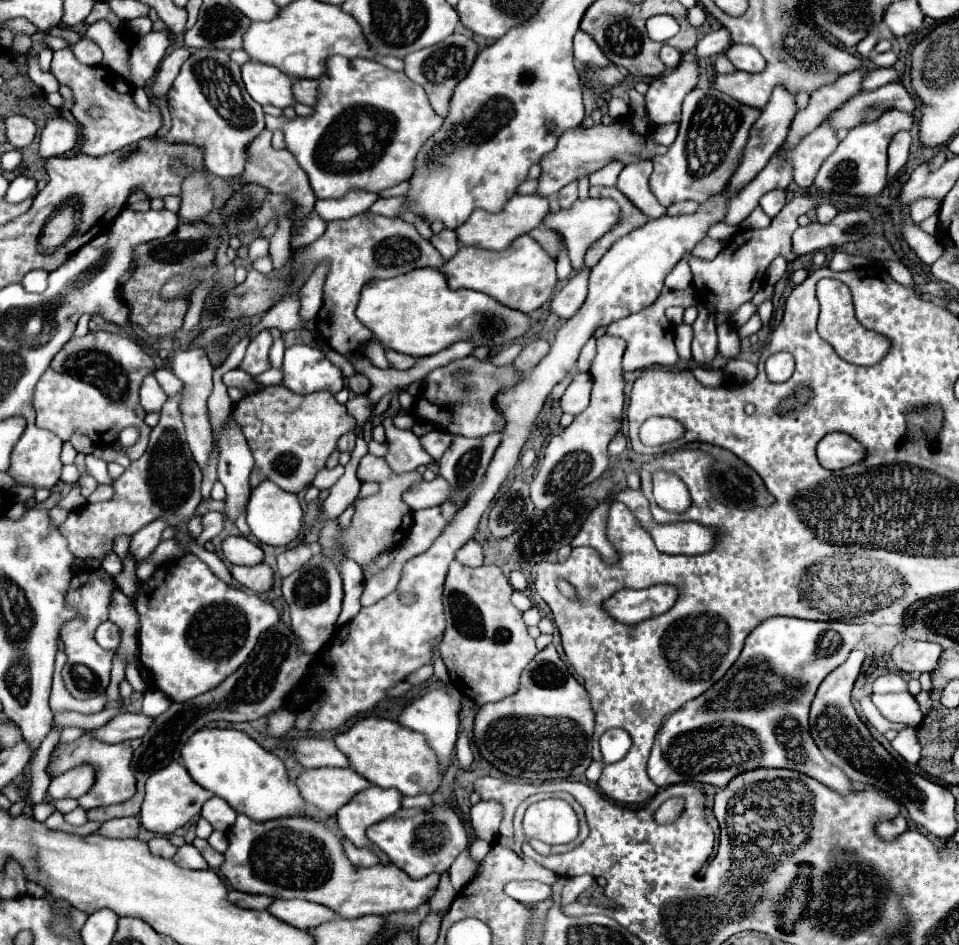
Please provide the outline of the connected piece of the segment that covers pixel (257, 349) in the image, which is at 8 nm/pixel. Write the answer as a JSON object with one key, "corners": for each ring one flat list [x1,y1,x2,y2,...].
{"corners":[[263,330,257,338,253,338,251,344,247,346,247,354,245,354,243,362,239,364,239,368,251,376,257,376,257,374,269,370,271,368,271,362,269,362,271,342,273,342,273,338,267,330]]}

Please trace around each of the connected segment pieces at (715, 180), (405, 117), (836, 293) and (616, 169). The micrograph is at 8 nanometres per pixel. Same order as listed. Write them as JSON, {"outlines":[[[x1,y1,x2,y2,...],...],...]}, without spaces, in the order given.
{"outlines":[[[693,88,683,102,683,116,677,140,665,156,653,156,653,174,649,188,663,206,671,206,683,200,707,202,715,194,727,192,731,174,735,174,743,148,749,138,749,130,759,118,761,110,745,106,731,96,715,88]],[[329,56,325,60,325,72,319,78,317,104,313,106,313,114,307,118,275,118,267,114,265,124,271,132,283,130,285,148,307,172,317,198,343,198,351,190,381,192,409,180,423,142,427,142,427,138,439,130,443,118,437,116,429,106,425,90,419,84,411,82,405,72,389,70,369,58,349,60,345,56]],[[819,280,817,282,817,298,821,304,821,314,817,322,817,332,835,348,835,352,849,364,857,366,873,366,879,362,887,350,889,350,889,340,877,332,871,332,863,328,855,314,853,314,853,302,851,302,851,292,849,288,843,286,843,282,835,280]],[[609,162,607,166,603,166,603,170,595,172,589,176,589,182,593,186,615,186,619,172,623,170,621,162]]]}

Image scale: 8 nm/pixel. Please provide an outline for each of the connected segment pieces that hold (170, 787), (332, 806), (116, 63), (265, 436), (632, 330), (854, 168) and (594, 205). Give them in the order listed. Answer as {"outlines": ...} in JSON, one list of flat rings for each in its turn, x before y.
{"outlines":[[[171,762,163,770,157,770,145,784,145,800,143,800,141,814,139,814,141,826,155,834,171,834,183,824,187,824,193,816,197,816,201,812,201,806,211,796,213,794,209,790,201,788,199,784,191,780,185,766,181,766,179,762]],[[311,768,297,778,297,788,309,806,325,814,335,814,357,792,371,786,351,768]],[[101,20,95,22,87,28,85,38,95,42,103,50,103,66,121,76,131,84,131,74,129,74,129,40,121,34,115,32,109,22]],[[265,386,251,396,243,396,233,408,233,418,241,424,255,458,251,488,263,480,271,480,283,490,295,494,313,482,315,474,335,450,339,436,357,426,355,418,335,400,333,394,315,392,299,396,285,386]],[[691,288,677,290,677,292,667,292,667,294,659,296,651,306,643,308,641,312,631,314,631,316,621,318,621,320,615,320,613,324,609,324,607,332,617,334,627,342,627,348,625,348,625,354,623,354,623,372,645,370,649,366,667,366,667,368,675,366,679,362,679,356,675,352,675,346,673,346,675,328,665,318,665,310,669,306,687,308,687,306,693,306,693,304,697,304,697,298,695,298,695,290,691,290]],[[887,110,883,118,875,122,865,122,849,130,847,142,841,142,837,150,823,162,819,168,813,186,821,192,837,192,861,198,873,198,881,194,887,180,887,144,899,130,909,130,913,124,911,114,903,114,901,110]],[[587,198,587,200,575,200,573,206,561,208,557,212,549,210,543,218,543,226,565,236,571,266,573,266,573,270,581,270,585,266,583,256,585,256,587,248,595,242,595,238,601,238,605,232,609,232,611,226,617,222,617,218,619,218,619,206,615,200,611,200,611,198]]]}

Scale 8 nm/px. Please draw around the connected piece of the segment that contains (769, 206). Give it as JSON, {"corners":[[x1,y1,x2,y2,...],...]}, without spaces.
{"corners":[[771,190,765,196,761,196,759,206,761,206,761,210,767,216,773,218,775,214,779,214,779,210,785,206,785,202,787,202,787,192,783,192,783,190]]}

